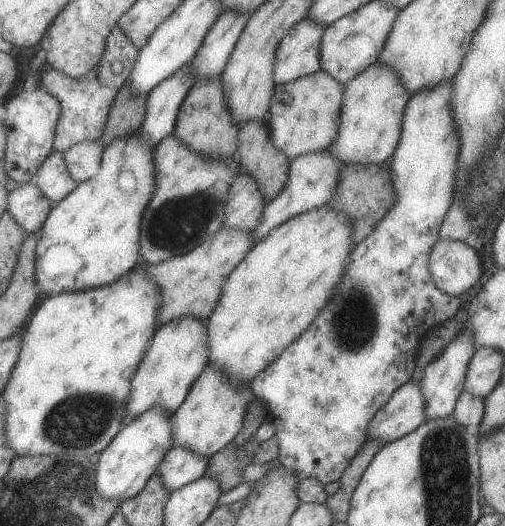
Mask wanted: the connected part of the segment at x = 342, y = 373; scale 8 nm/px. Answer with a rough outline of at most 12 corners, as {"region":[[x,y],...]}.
{"region":[[454,79],[411,96],[391,211],[252,379],[279,463],[338,481],[458,296]]}

